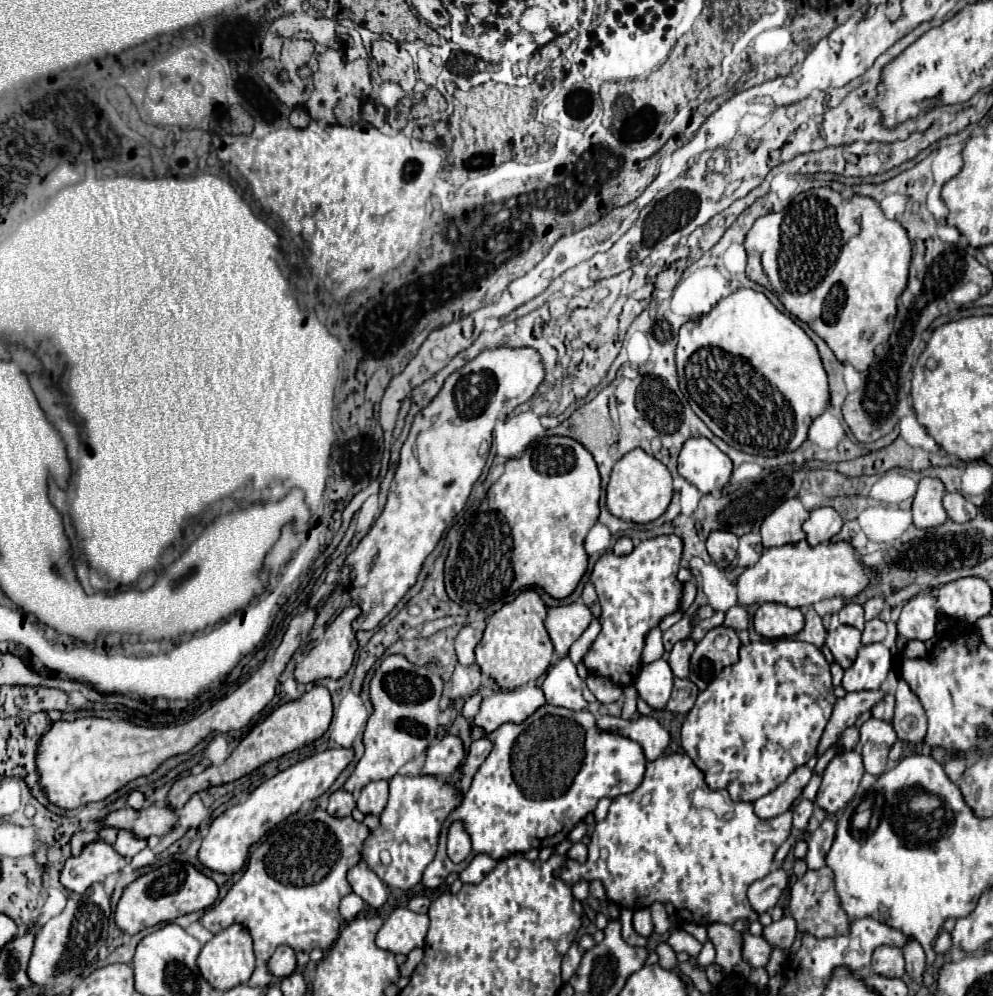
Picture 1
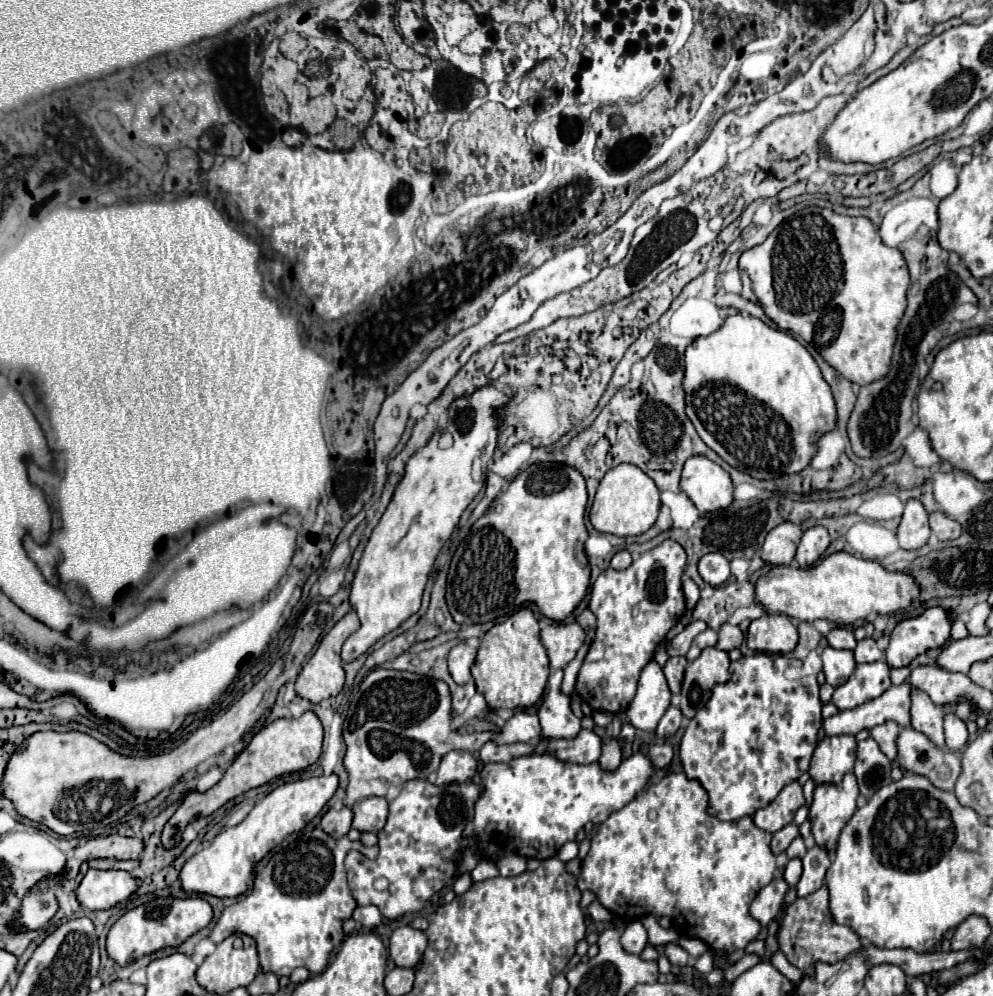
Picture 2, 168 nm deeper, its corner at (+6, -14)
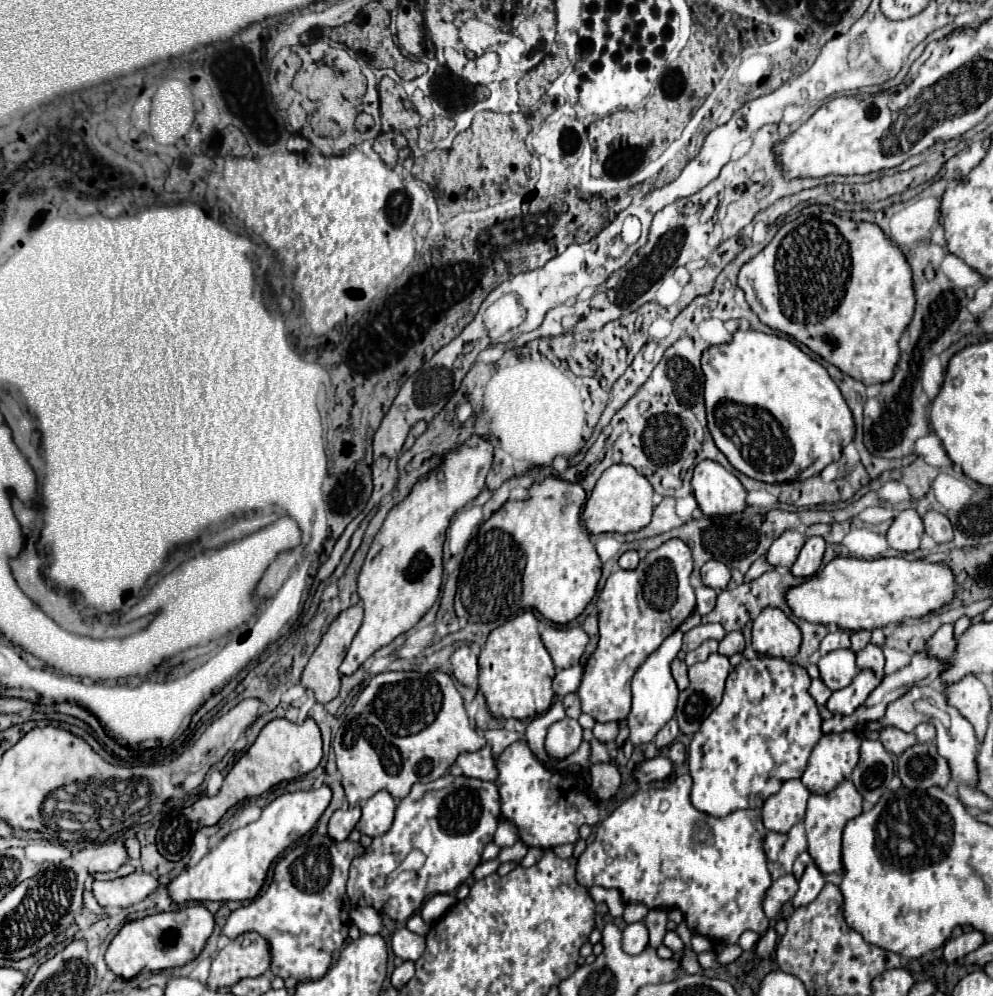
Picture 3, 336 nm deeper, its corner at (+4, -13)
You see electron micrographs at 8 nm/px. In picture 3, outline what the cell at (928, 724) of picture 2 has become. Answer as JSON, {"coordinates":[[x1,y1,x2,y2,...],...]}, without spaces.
{"coordinates":[[920,723,916,729,914,729,914,735,918,737,918,741,922,743,928,743,928,741,934,741,936,739,936,727,932,723]]}

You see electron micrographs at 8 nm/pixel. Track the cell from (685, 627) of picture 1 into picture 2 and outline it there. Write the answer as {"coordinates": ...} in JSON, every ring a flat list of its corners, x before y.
{"coordinates":[[702,620,690,622,674,640,668,642,668,646,666,646,668,654,670,654,670,656,686,656,686,652,690,650,692,640,694,640,700,632,704,632,706,628,708,628,708,626,706,626]]}

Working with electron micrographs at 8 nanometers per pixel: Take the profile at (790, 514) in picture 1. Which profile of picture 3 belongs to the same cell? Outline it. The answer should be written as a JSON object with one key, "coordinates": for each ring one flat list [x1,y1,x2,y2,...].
{"coordinates":[[796,529,784,531,770,545,770,549,766,553,768,563,774,565,774,567,786,567,786,569,790,569,794,565,794,561,798,559,798,553,800,553,804,541,806,541,806,537,800,531,796,531]]}

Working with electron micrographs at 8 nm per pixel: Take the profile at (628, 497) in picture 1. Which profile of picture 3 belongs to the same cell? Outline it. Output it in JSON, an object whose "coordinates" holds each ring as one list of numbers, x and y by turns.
{"coordinates":[[612,465,608,467,602,477,598,479,592,495,588,497,586,505,584,505,584,527,588,529,588,533,634,533,644,529,650,519,652,519,652,511,654,511,654,489,650,485,650,481,640,475,634,467,630,465]]}

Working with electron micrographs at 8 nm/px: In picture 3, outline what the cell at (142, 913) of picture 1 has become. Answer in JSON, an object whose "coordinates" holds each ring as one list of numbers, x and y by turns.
{"coordinates":[[188,905,176,911,154,913,136,921,128,921,110,941,106,951,106,965,116,973,116,977,122,979,132,979,142,969,160,971,180,967,202,951,212,929,214,915,204,905]]}

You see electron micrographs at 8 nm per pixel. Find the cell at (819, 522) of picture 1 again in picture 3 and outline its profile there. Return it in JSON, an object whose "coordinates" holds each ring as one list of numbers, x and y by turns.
{"coordinates":[[808,537,800,551,798,561,792,565,790,571,796,577,812,577,822,565,824,549,826,549,826,541,822,537]]}

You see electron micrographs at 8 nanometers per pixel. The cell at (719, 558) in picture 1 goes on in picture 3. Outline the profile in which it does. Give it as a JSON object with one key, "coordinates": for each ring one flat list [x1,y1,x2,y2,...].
{"coordinates":[[706,561,702,567,702,581,712,589,726,589,730,581,730,569,722,561]]}

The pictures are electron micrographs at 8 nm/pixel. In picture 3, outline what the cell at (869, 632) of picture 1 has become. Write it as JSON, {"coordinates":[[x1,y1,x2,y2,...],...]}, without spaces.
{"coordinates":[[868,643,862,651,858,651,856,653,856,665,858,665,858,669,872,669,872,671,876,671,878,675,884,675,884,653,882,653,882,649,878,647,878,645,872,645,872,643]]}

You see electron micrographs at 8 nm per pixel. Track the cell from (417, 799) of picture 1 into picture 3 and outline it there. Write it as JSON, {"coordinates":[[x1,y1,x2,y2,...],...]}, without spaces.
{"coordinates":[[444,775,430,783,414,783,412,791,398,803,392,827,384,835,374,837,364,855,352,859,346,885,350,903,354,907,370,905,394,921,408,921,430,895,454,893,470,877,482,859,484,847,492,841,498,825,498,807,500,797,494,781]]}

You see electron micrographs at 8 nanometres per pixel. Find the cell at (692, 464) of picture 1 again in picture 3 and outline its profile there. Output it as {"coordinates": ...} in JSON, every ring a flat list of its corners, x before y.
{"coordinates":[[700,461,692,477,694,497,704,515,730,515,746,507,746,491,738,477,720,463]]}

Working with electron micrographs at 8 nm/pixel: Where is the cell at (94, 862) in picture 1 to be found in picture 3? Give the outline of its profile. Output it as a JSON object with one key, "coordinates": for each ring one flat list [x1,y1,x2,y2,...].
{"coordinates":[[134,871,110,881,94,881,92,893,102,907,128,907,146,899,158,887,154,875]]}

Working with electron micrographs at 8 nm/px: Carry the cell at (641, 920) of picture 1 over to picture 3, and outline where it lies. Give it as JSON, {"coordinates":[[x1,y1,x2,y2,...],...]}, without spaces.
{"coordinates":[[642,921,626,925,626,929,622,931,622,949,630,955,638,955,644,951,646,945,648,945,646,925]]}

